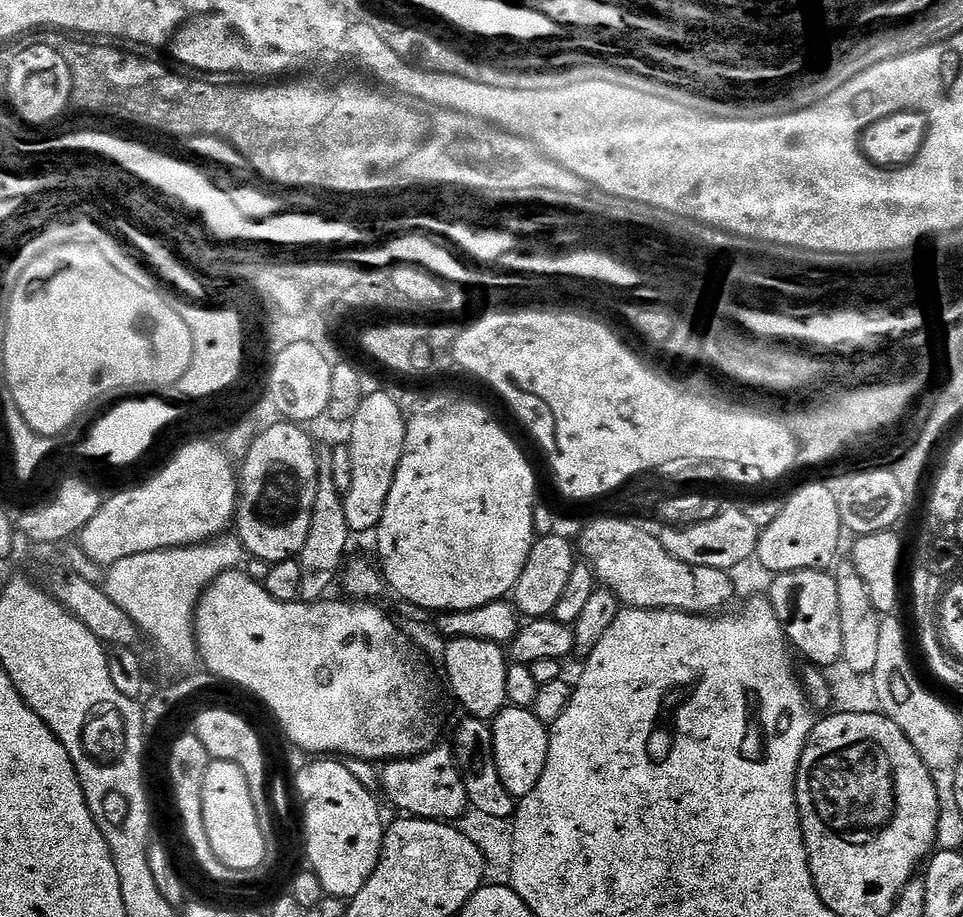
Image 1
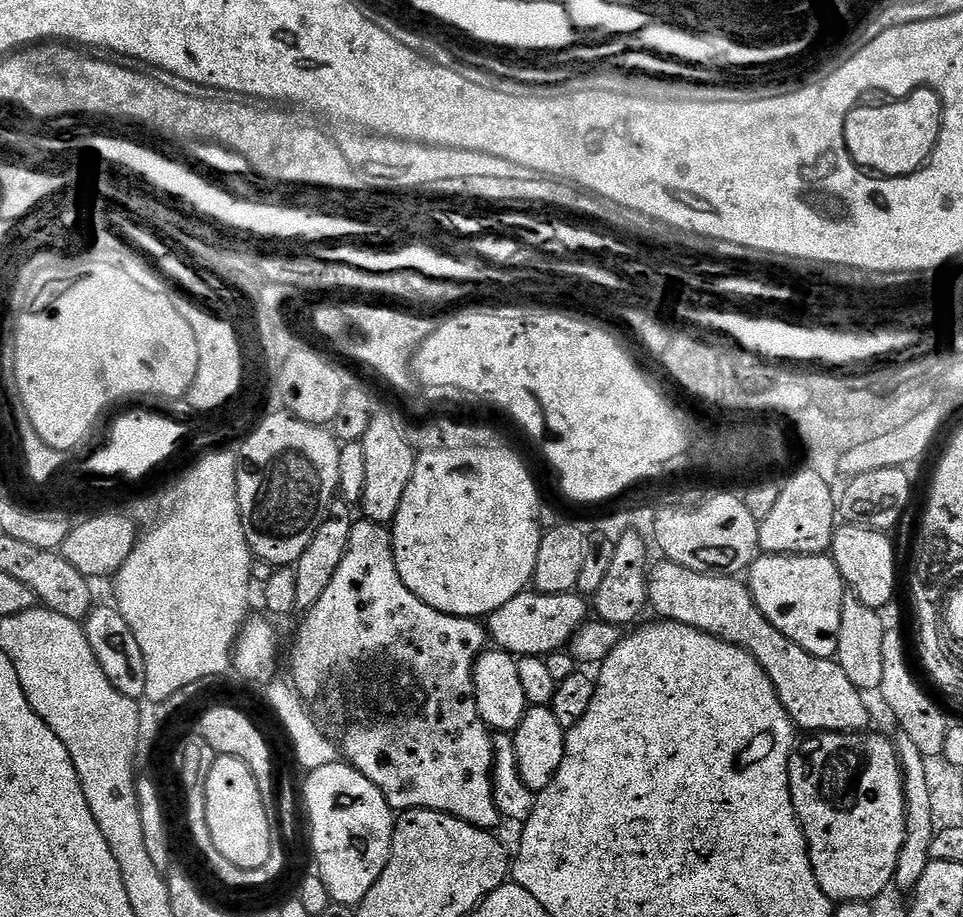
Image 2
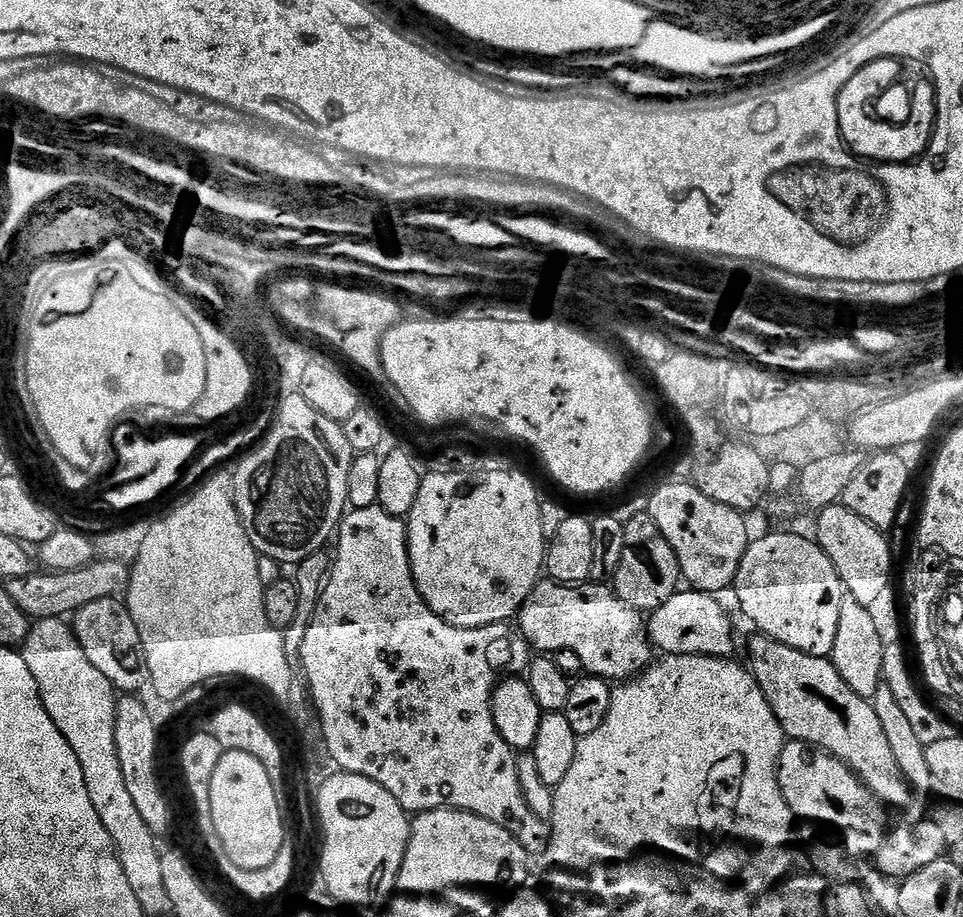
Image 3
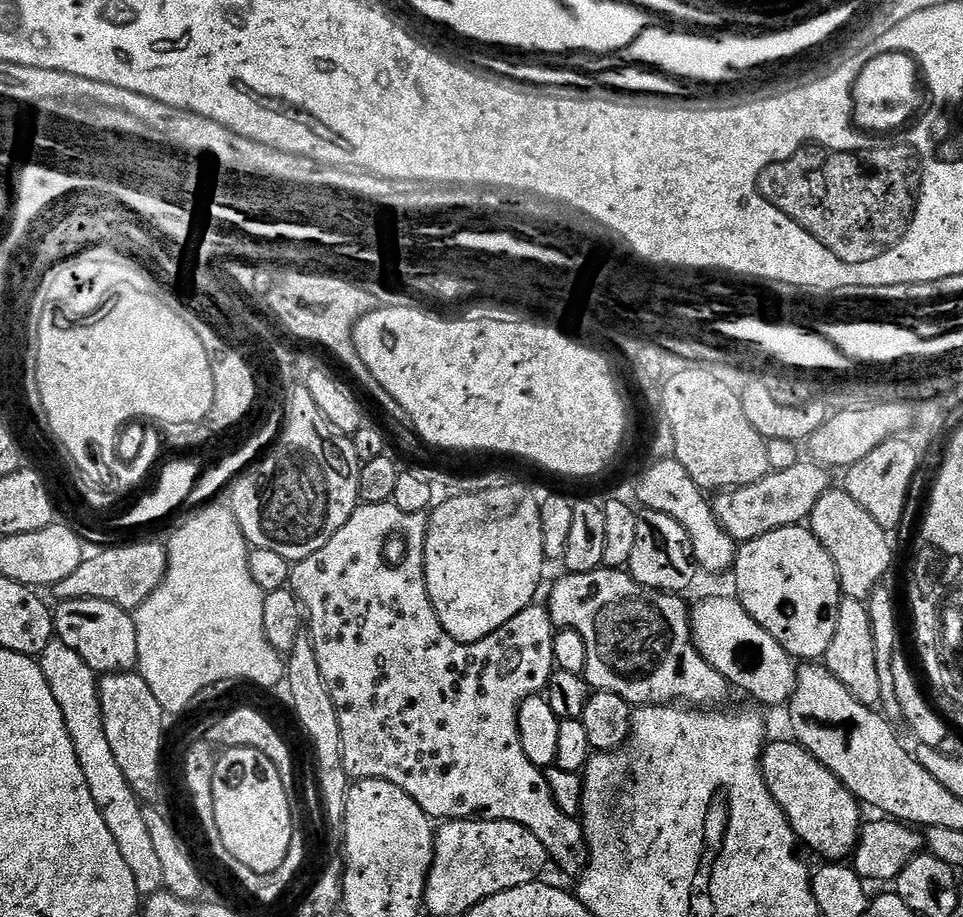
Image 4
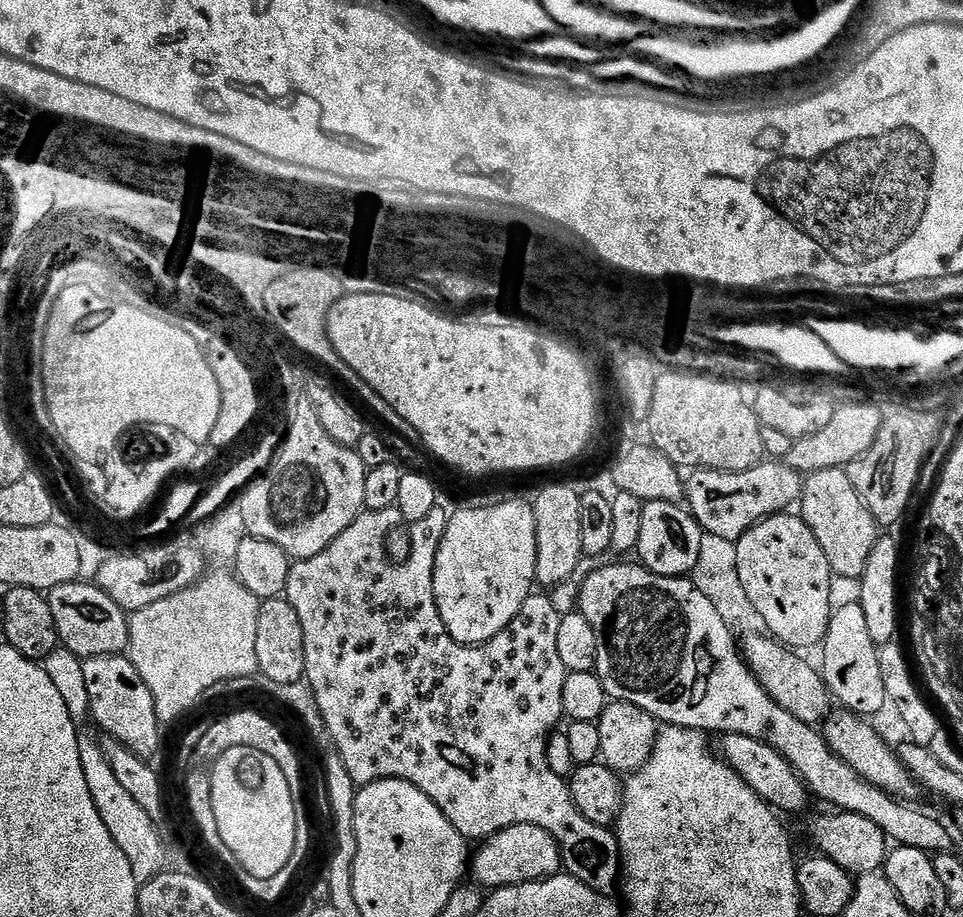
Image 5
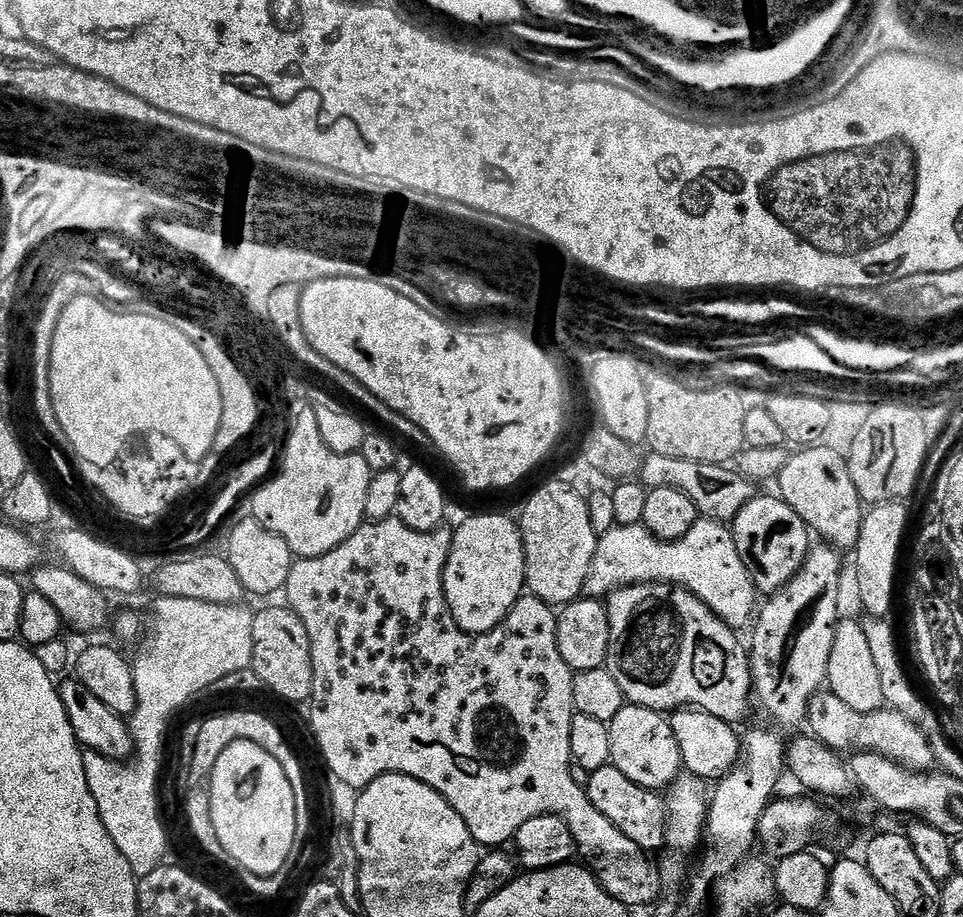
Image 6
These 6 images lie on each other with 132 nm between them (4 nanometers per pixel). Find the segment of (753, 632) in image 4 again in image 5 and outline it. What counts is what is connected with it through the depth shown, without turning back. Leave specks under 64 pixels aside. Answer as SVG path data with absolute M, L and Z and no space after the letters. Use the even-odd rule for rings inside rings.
M749 637L740 642L741 655L760 684L784 710L815 727L827 719L832 710L831 692L823 679L821 671L816 669L795 649L789 649L775 637L765 639Z

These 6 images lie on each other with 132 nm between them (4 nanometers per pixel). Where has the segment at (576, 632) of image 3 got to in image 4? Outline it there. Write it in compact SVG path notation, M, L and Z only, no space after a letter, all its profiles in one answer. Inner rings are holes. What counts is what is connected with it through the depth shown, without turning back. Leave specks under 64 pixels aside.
M601 566L586 574L564 574L560 581L552 584L546 607L557 629L569 628L582 634L582 642L586 642L583 677L589 689L618 694L618 698L625 700L629 706L671 705L673 702L683 702L688 706L720 706L730 692L726 678L710 666L696 649L692 640L690 604L683 595L647 588L625 569Z

